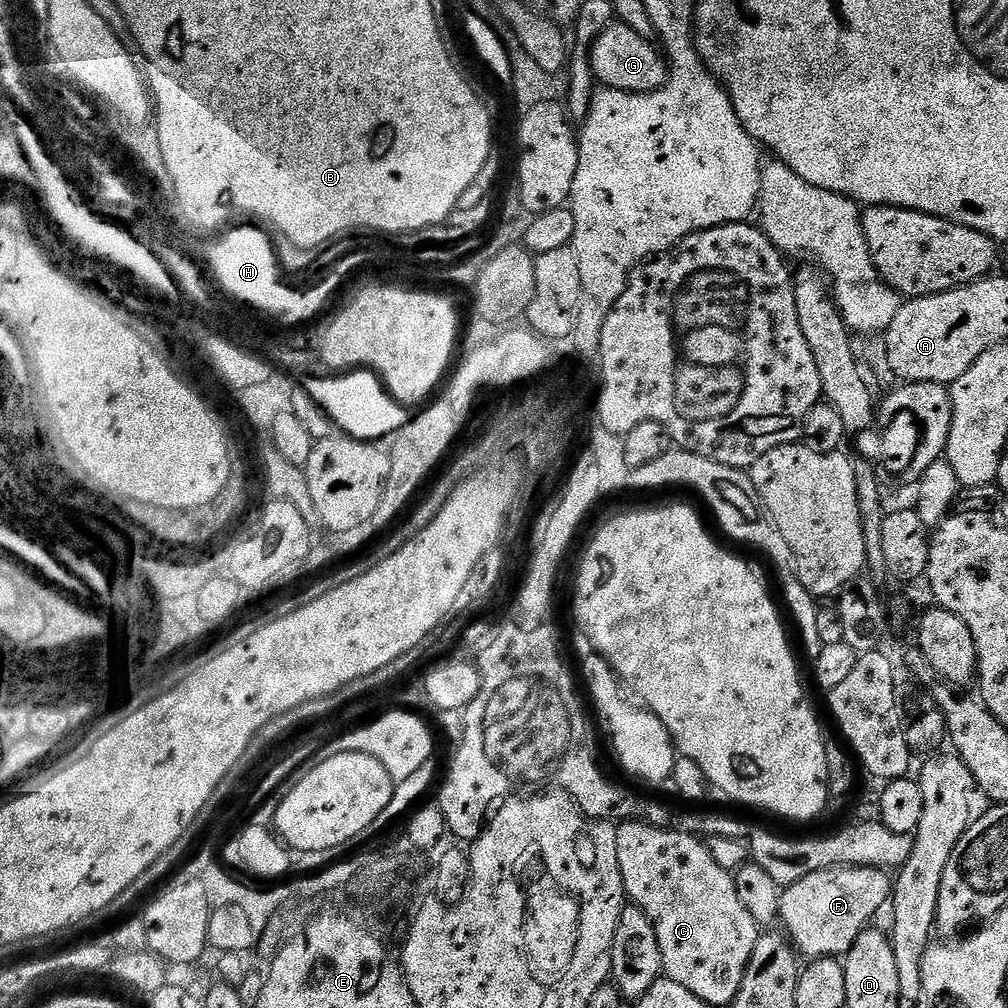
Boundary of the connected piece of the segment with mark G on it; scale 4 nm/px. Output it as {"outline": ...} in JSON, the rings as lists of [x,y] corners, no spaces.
{"outline":[[[614,22],[593,42],[590,53],[592,61],[592,75],[605,88],[616,88],[620,92],[653,92],[658,90],[670,75],[669,62],[662,55],[661,49],[649,37],[634,34],[630,26]]]}

